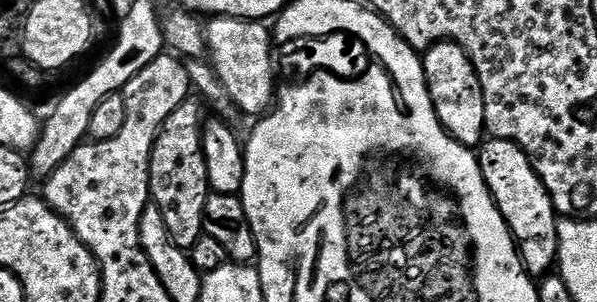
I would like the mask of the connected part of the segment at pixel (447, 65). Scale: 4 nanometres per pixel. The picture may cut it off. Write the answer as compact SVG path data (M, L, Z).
M450 41L437 43L427 48L422 61L429 97L441 125L461 145L478 148L484 142L487 129L485 97L477 69L473 69L473 61L469 61L467 51Z

